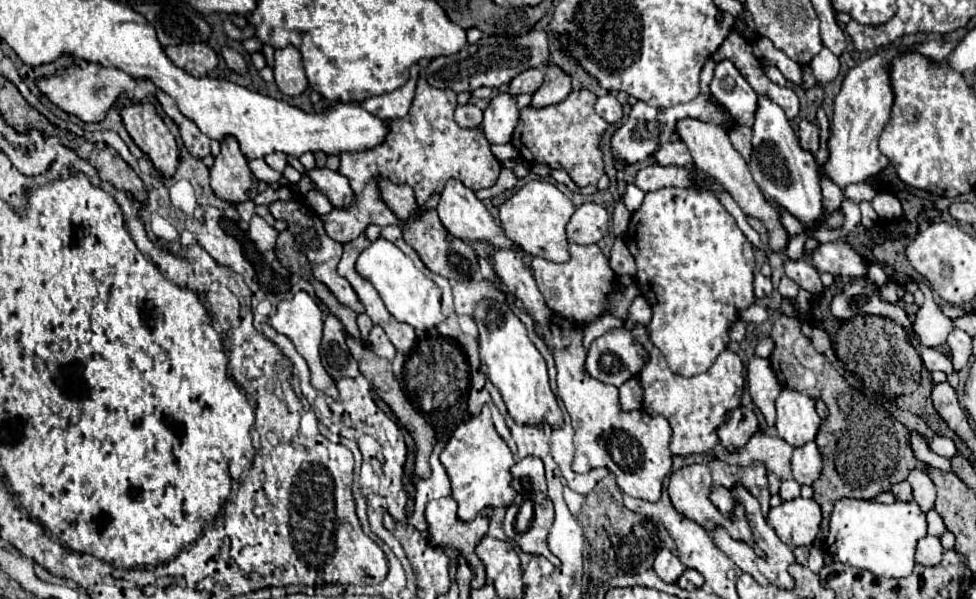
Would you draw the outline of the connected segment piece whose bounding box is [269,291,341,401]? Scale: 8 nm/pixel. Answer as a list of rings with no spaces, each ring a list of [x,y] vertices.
[[[299,291],[293,299],[287,299],[287,301],[281,301],[277,305],[277,313],[269,319],[269,325],[275,327],[275,331],[281,331],[283,335],[289,335],[289,339],[293,339],[297,351],[303,355],[303,359],[307,361],[309,369],[311,369],[311,385],[319,391],[323,391],[325,395],[333,397],[335,401],[341,401],[339,397],[339,391],[335,387],[335,381],[333,377],[325,371],[323,363],[321,363],[321,355],[319,355],[319,345],[321,345],[321,331],[323,331],[323,319],[321,319],[321,309],[319,305],[305,293],[305,291]]]

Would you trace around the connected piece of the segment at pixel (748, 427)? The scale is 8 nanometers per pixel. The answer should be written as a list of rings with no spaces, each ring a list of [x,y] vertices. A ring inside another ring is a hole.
[[[739,407],[731,411],[729,421],[719,427],[719,441],[729,451],[733,451],[733,447],[741,447],[741,443],[745,443],[745,439],[749,439],[753,431],[759,431],[759,421],[755,413],[745,407]]]

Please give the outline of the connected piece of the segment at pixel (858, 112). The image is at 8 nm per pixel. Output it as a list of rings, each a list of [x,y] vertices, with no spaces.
[[[927,41],[915,45],[915,49],[909,51],[909,47],[897,47],[897,49],[887,49],[877,55],[871,55],[857,67],[853,67],[841,87],[841,93],[835,99],[835,115],[831,121],[831,139],[829,139],[829,149],[831,157],[825,165],[825,173],[841,187],[845,189],[851,183],[863,183],[871,175],[877,175],[883,171],[889,161],[887,157],[879,151],[879,135],[885,129],[887,121],[891,119],[891,107],[893,107],[893,89],[891,89],[891,77],[889,77],[889,67],[891,61],[899,55],[905,53],[919,53],[927,57],[933,63],[943,63],[947,55],[953,51],[951,43],[945,41]]]

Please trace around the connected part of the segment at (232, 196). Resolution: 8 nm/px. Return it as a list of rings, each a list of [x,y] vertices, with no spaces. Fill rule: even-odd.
[[[227,135],[221,141],[221,153],[211,167],[211,187],[217,197],[241,203],[257,197],[257,177],[251,173],[245,155],[235,137]]]

